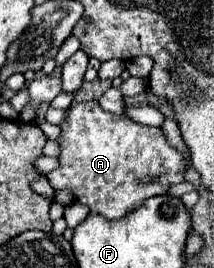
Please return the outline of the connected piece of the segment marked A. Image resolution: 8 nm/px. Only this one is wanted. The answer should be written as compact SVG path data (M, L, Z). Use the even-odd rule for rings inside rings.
M99 102L69 106L59 128L59 168L49 172L47 180L57 190L67 188L73 200L85 204L91 214L101 214L109 220L121 218L147 198L167 194L173 184L183 182L187 162L169 144L161 128L143 126L127 116L107 112Z

